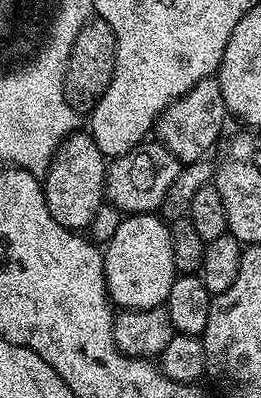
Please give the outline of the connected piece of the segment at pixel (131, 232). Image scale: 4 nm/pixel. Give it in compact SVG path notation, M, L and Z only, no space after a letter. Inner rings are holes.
M157 212L123 216L116 233L104 245L104 275L108 295L119 310L165 306L176 276L169 224Z

